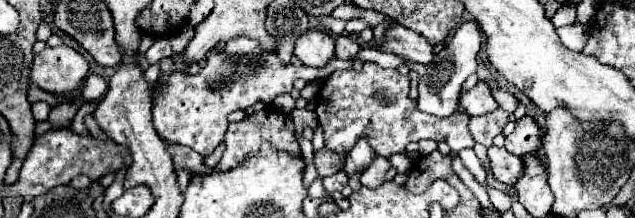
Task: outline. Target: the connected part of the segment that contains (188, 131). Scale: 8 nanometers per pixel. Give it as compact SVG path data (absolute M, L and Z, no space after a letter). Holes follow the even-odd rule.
M239 38L239 46L243 46L243 58L215 54L209 56L209 62L201 70L201 74L171 74L167 84L155 92L153 96L153 126L163 140L177 142L189 146L191 150L199 152L201 156L209 156L225 138L227 132L227 116L233 110L247 110L257 100L271 102L277 94L291 92L293 80L315 80L327 78L335 70L349 68L351 62L343 62L335 57L323 70L311 70L307 66L295 68L293 64L279 64L275 52L263 52L259 42L249 38ZM227 60L227 62L223 62Z

